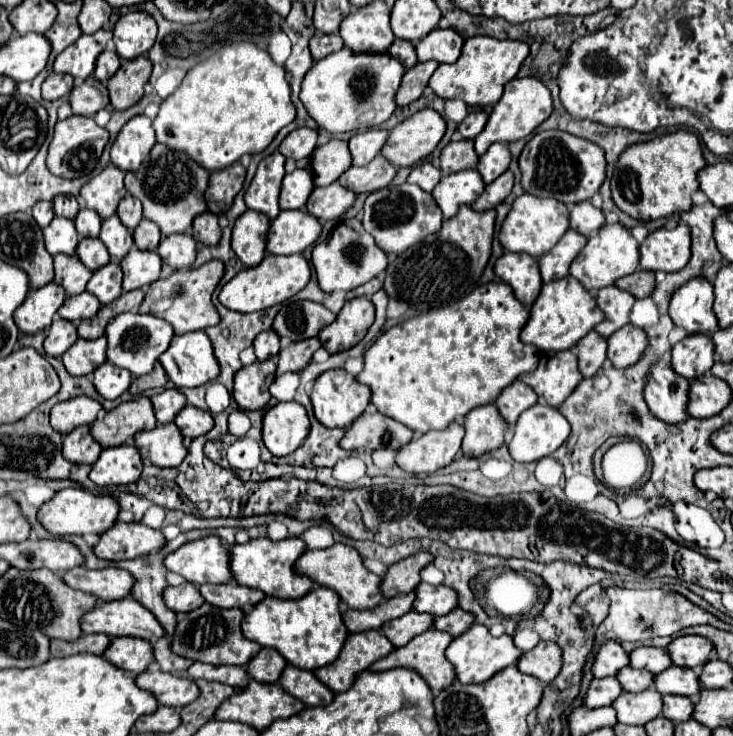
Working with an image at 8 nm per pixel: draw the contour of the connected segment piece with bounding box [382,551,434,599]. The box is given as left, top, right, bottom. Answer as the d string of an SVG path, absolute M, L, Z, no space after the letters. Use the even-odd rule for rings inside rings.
M416 553L412 557L406 557L394 565L390 565L384 581L382 581L382 593L386 599L410 593L420 583L420 571L434 561L432 553Z

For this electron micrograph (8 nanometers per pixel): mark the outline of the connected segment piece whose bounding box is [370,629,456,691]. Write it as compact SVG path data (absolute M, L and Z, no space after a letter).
M428 629L426 633L414 637L406 647L394 649L388 657L376 661L370 669L372 671L388 671L394 667L410 667L418 671L432 689L446 689L454 679L454 665L446 659L444 651L452 643L452 635Z

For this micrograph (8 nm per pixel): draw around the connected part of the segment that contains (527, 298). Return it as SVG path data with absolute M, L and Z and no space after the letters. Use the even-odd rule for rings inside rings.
M504 251L502 257L494 265L494 273L512 287L516 299L530 307L542 287L542 277L538 269L538 261L526 253L508 253Z

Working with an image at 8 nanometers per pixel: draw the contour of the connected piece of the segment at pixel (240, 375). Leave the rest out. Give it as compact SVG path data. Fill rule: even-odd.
M256 361L248 367L242 367L234 377L232 397L238 407L252 411L262 409L270 401L268 387L274 381L276 363L274 361Z

